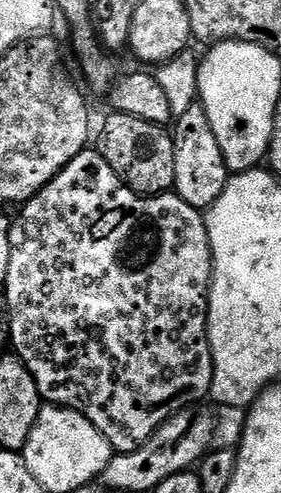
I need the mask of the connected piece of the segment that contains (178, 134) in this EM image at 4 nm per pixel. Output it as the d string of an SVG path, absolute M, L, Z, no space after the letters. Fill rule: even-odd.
M201 103L194 104L192 110L188 110L188 114L177 117L172 135L176 150L173 191L184 202L188 202L188 206L199 210L211 208L224 190L228 169L224 162L224 154L220 154L220 142L216 142L216 134L212 134L212 122L208 122L208 114Z

